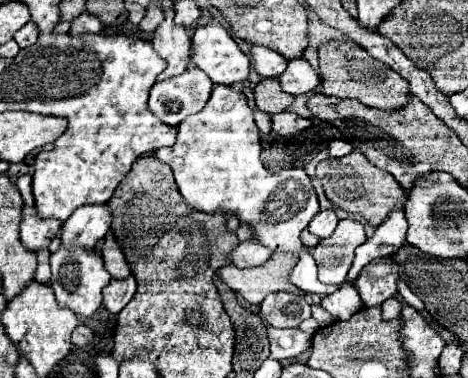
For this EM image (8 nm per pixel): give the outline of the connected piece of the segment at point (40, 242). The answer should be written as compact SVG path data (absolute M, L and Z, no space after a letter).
M31 174L17 180L17 188L23 196L23 216L21 216L21 242L27 250L39 252L49 246L51 238L57 234L61 222L35 218L35 202L31 194Z

